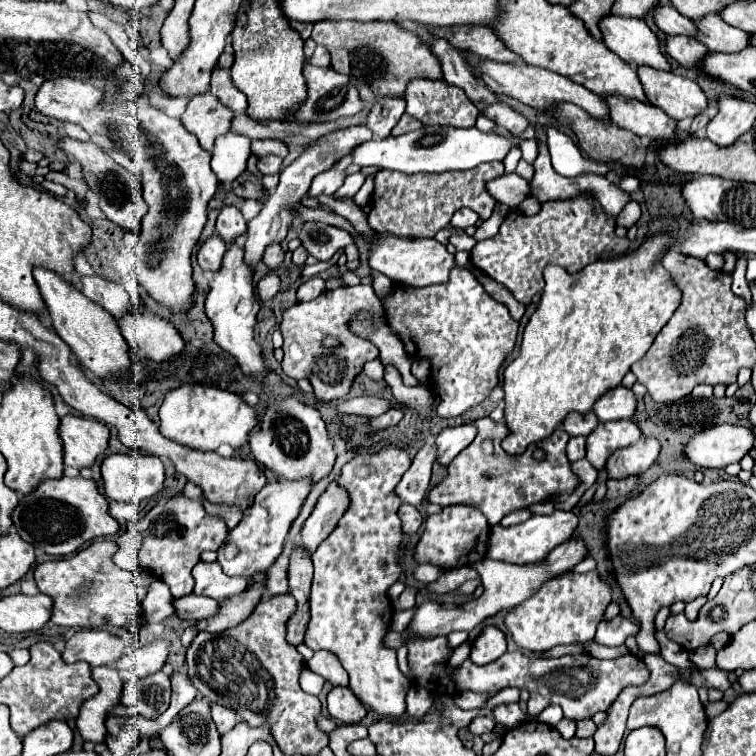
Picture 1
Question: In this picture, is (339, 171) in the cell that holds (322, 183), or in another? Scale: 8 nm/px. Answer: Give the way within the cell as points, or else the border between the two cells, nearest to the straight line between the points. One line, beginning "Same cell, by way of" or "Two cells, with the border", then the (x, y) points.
Same cell, by way of (331, 180)

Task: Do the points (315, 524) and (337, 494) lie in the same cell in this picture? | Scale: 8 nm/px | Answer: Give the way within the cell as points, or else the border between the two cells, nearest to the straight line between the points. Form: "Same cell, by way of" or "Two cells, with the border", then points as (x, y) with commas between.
Same cell, by way of (327, 508)

